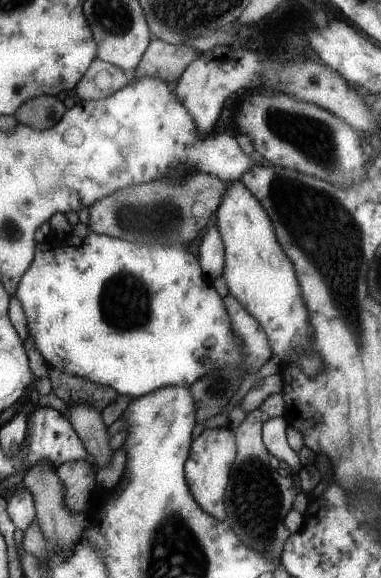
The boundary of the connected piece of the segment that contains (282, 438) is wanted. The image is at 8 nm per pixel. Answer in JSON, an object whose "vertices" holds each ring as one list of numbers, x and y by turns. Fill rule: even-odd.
{"vertices":[[283,416,269,418,264,422,264,444,272,456,280,462,286,462,291,473,298,472,302,467,298,459,298,453,292,450,287,441,287,429,290,425]]}

